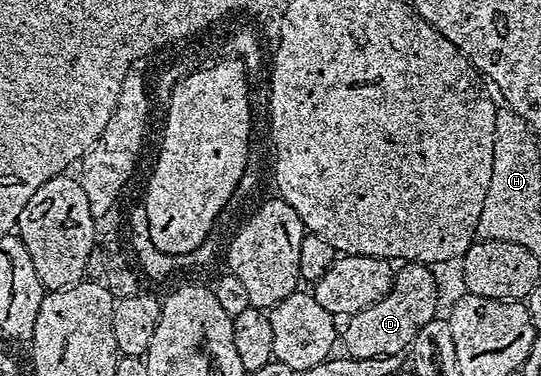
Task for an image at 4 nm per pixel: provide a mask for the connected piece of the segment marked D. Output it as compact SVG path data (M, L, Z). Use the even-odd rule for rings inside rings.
M430 275L404 277L401 281L399 278L398 289L389 291L382 300L377 301L370 308L345 320L340 331L341 346L346 346L345 354L352 359L383 359L389 355L401 356L409 348L416 333L420 333L425 323L435 319L439 311L437 285Z

